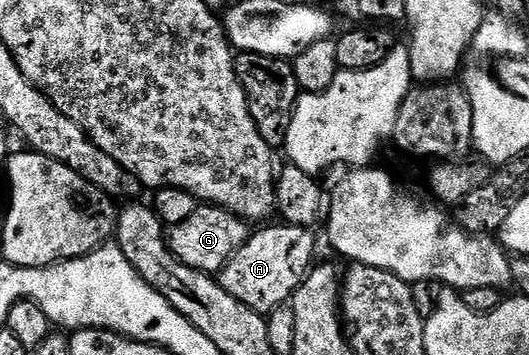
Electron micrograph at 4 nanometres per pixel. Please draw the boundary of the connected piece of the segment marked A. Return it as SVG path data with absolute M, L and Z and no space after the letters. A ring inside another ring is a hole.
M264 225L259 228L264 230L259 230L256 234L254 231L217 275L221 288L225 288L233 300L241 300L241 304L264 316L279 306L290 303L292 294L313 266L311 257L315 254L315 238L310 234L311 230L307 226L282 225Z

